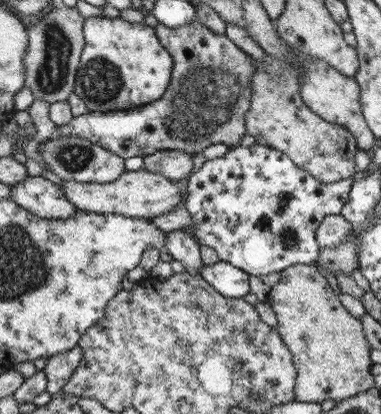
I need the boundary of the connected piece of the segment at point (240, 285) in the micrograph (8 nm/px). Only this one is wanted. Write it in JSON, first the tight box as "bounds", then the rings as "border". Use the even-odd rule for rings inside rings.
{"bounds":[200,261,251,298],"border":[[[220,261],[213,266],[203,266],[200,276],[226,298],[243,298],[251,292],[248,273],[242,269]]]}

